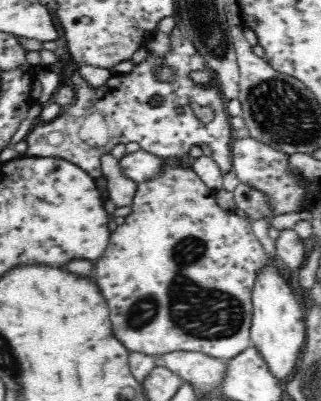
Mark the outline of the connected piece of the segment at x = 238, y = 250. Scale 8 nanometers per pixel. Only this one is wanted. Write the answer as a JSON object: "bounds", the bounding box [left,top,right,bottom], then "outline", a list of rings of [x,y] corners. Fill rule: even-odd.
{"bounds":[92,162,270,361],"outline":[[[166,162],[163,172],[162,176],[158,176],[150,182],[137,184],[138,192],[136,192],[131,204],[132,213],[125,218],[123,224],[116,225],[116,228],[111,232],[106,252],[92,264],[92,277],[98,283],[103,297],[107,300],[114,339],[118,339],[130,353],[138,352],[158,358],[176,351],[203,352],[208,356],[228,361],[252,346],[250,327],[253,319],[253,304],[251,294],[258,270],[262,266],[266,266],[270,258],[252,231],[253,220],[248,216],[240,216],[235,212],[226,212],[220,208],[215,199],[217,191],[205,186],[190,167],[174,167]]]}

